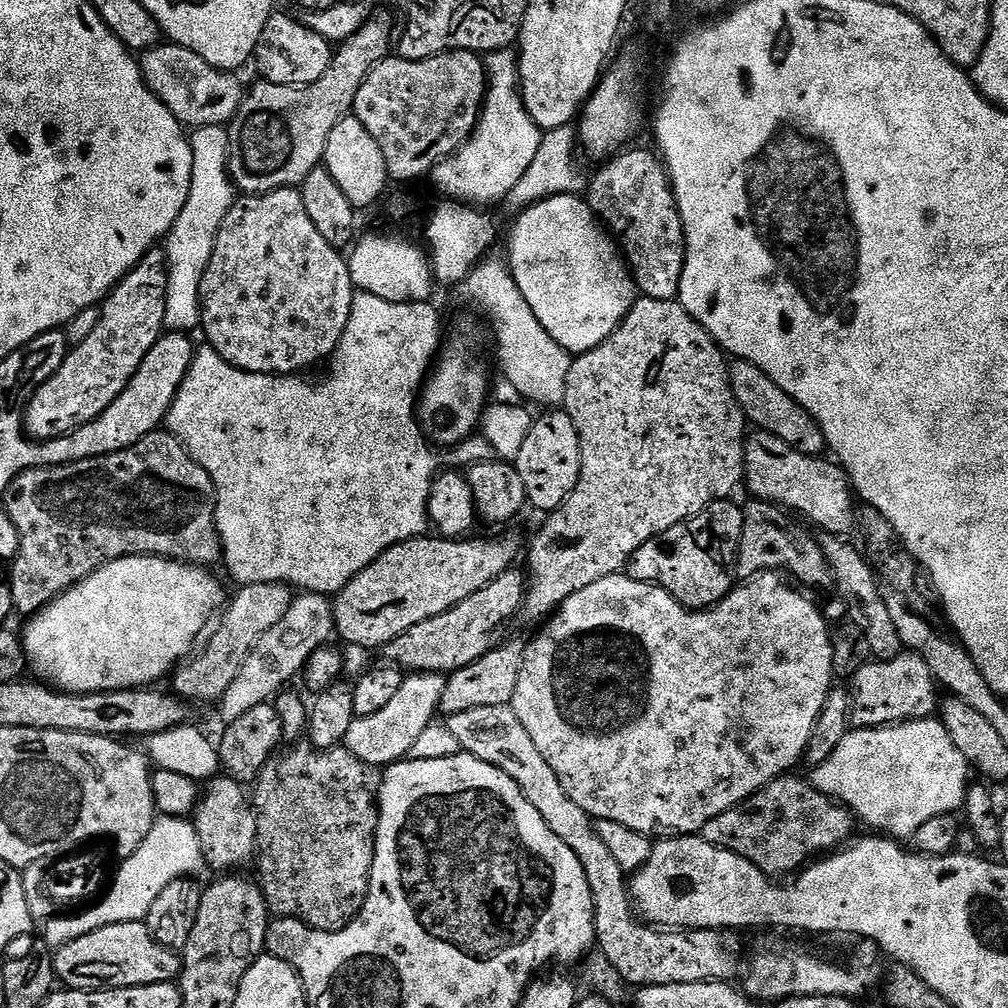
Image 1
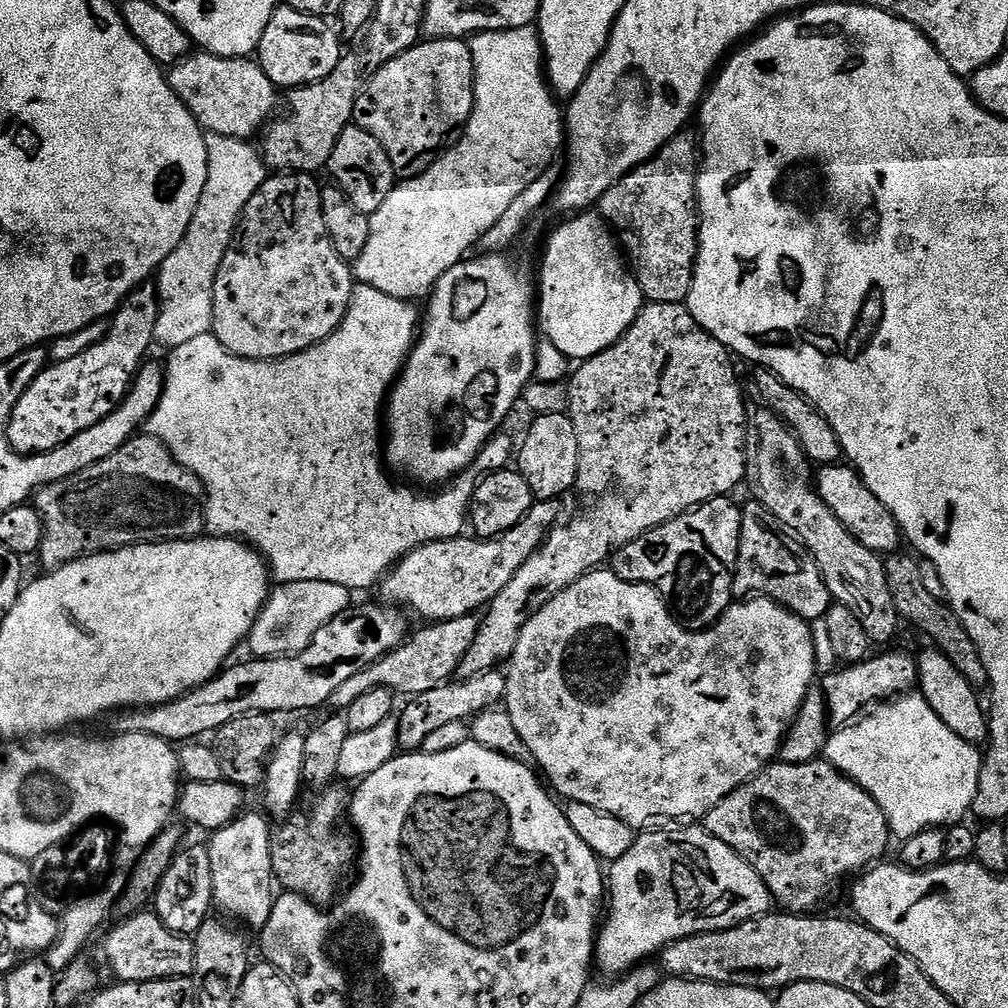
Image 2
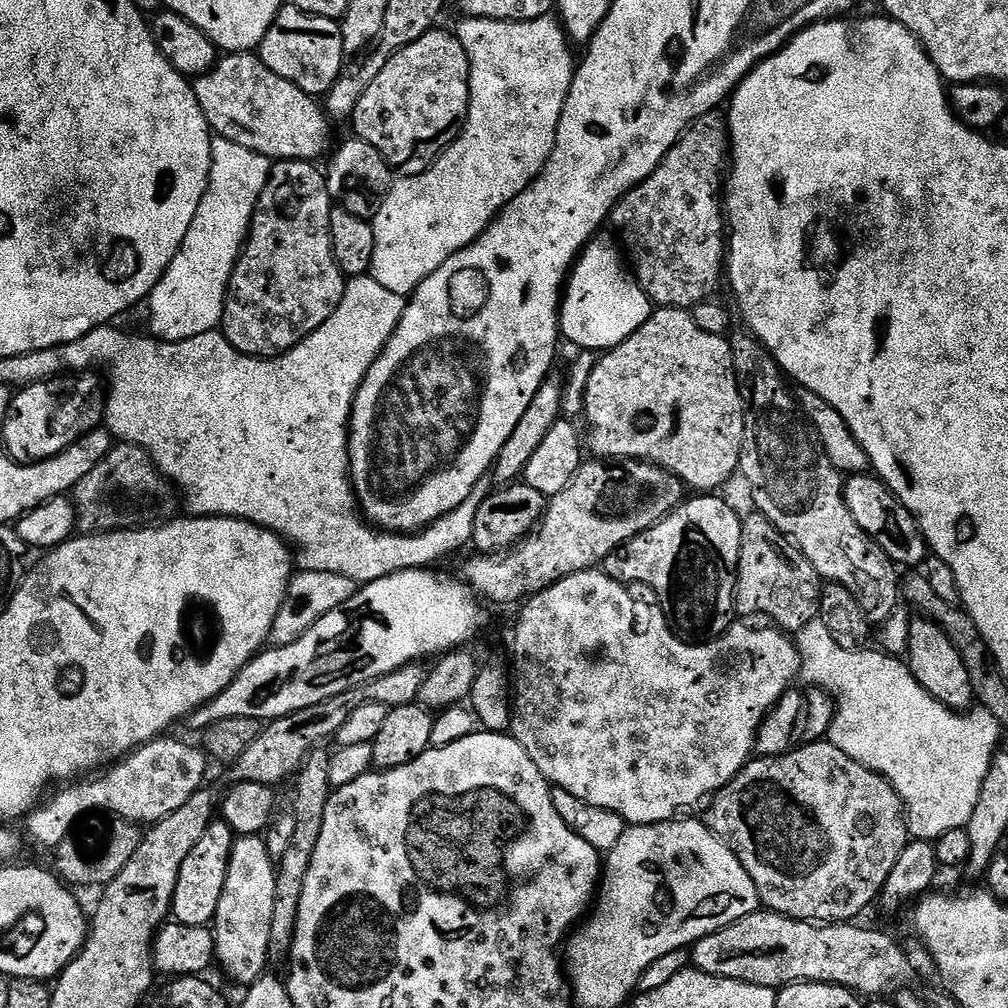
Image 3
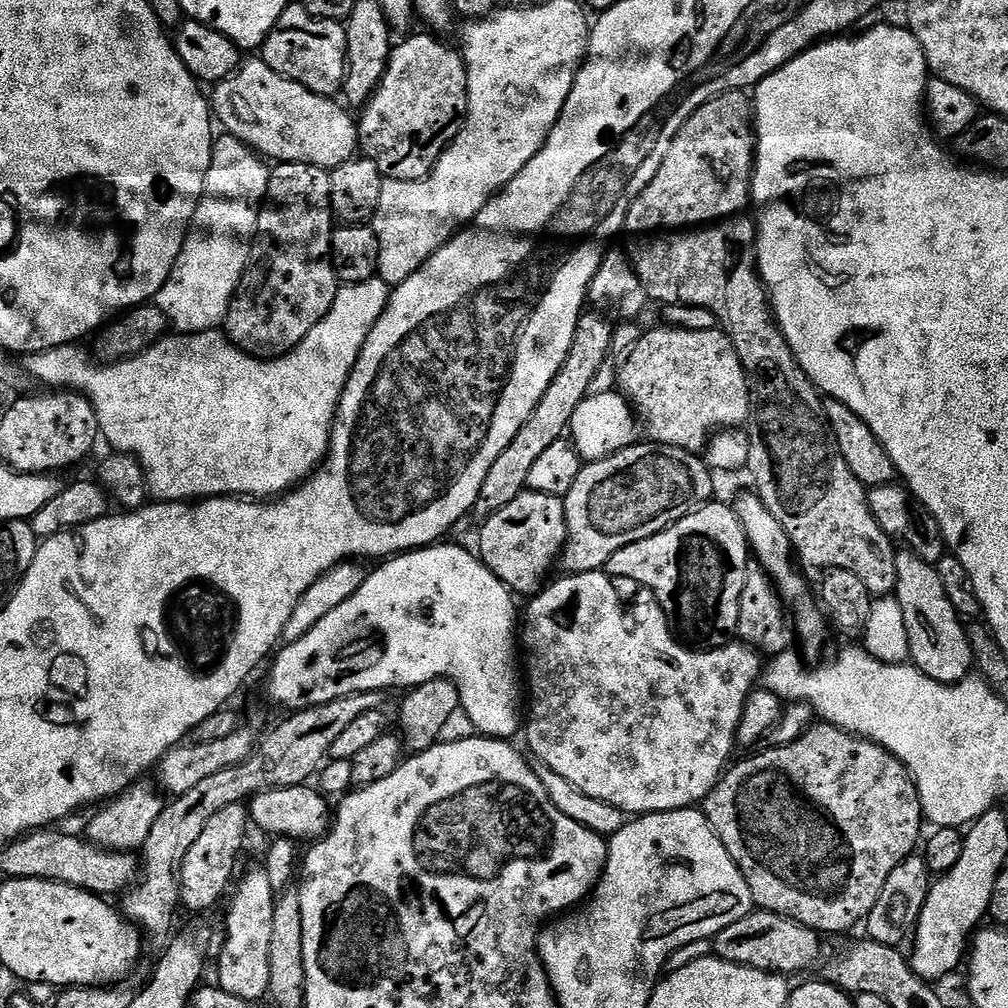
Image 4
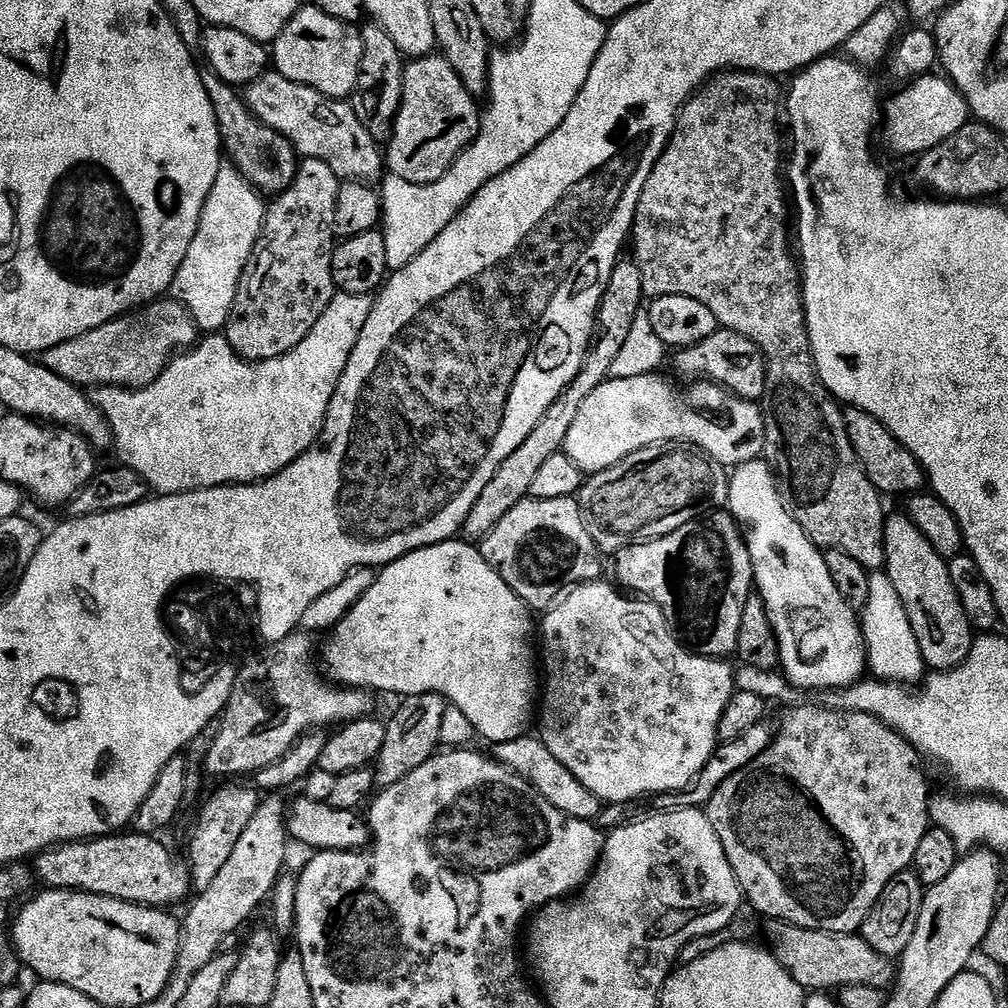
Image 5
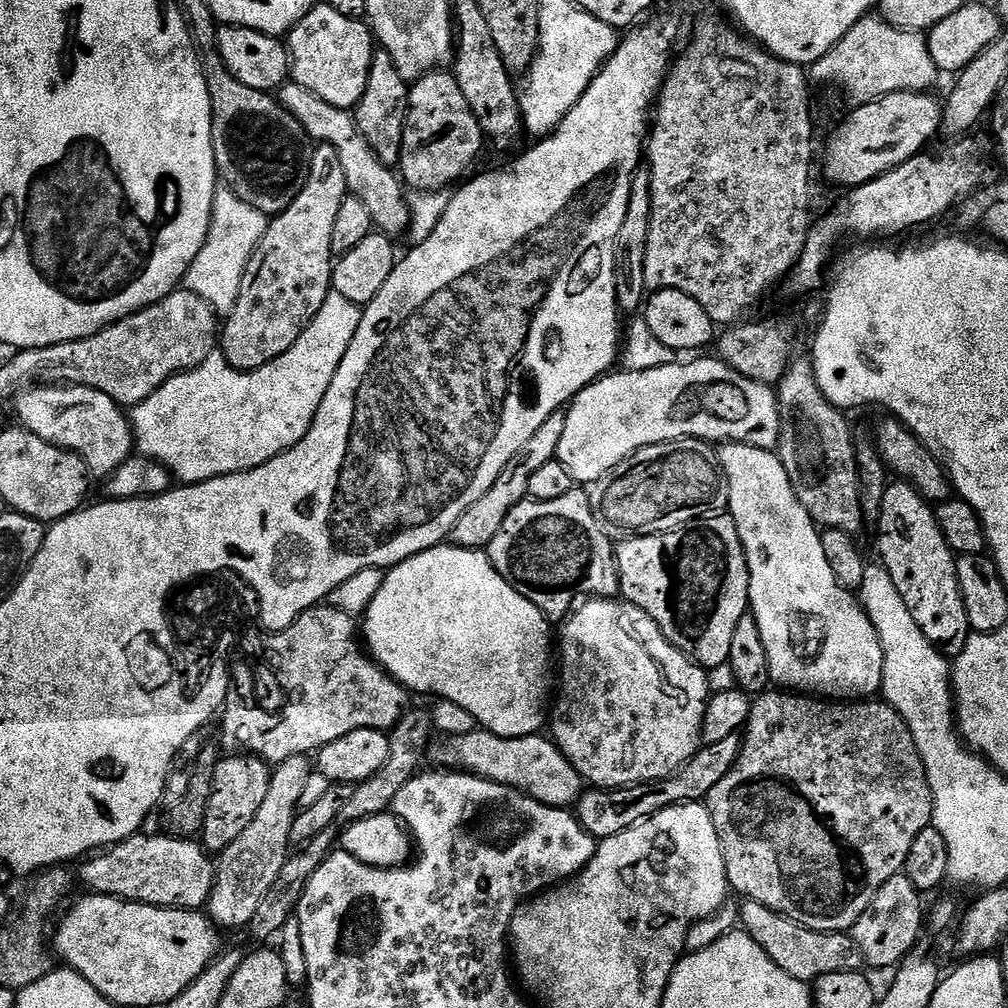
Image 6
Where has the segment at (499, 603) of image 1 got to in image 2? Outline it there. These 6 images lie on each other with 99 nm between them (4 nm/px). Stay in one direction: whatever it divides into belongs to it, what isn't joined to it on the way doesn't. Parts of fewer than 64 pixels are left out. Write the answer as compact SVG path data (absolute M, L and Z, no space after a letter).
M469 614L453 620L442 620L429 623L428 628L420 628L411 633L404 643L399 644L392 652L387 652L382 659L366 666L354 678L342 682L338 690L334 690L330 701L336 710L347 710L362 694L370 694L375 688L389 688L400 698L411 698L426 694L426 690L434 690L438 686L449 683L456 676L462 658L466 658L466 650L470 650L470 642L480 629L480 620Z

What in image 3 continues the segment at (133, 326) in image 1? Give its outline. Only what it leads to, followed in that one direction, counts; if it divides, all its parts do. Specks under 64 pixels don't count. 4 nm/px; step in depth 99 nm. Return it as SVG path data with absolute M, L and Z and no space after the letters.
M65 374L54 380L43 380L28 384L13 395L6 418L2 421L4 440L2 447L13 460L22 464L38 464L42 460L52 460L65 452L74 442L78 442L88 432L101 427L106 407L106 388L96 374Z

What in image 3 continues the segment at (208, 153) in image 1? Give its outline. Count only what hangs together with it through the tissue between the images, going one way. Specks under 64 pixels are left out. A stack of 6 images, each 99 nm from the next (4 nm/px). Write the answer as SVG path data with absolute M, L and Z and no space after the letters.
M216 136L215 139L213 139L212 169L210 170L210 178L206 186L206 194L202 194L202 202L198 202L198 214L194 214L194 222L190 222L190 230L186 230L186 238L182 242L182 246L178 250L174 262L170 262L166 274L162 274L158 286L154 286L152 295L149 296L146 301L146 309L148 308L148 324L152 327L150 332L155 339L165 340L167 344L170 342L186 342L186 338L198 338L198 334L214 332L221 327L224 318L224 303L228 297L228 283L234 274L236 264L240 261L240 254L244 251L244 243L248 240L248 232L252 228L252 216L256 212L256 207L260 201L260 195L266 186L268 175L272 173L273 167L273 161L269 160L267 156L258 154L254 150L246 150L246 146L238 146L238 142L230 142L221 136Z

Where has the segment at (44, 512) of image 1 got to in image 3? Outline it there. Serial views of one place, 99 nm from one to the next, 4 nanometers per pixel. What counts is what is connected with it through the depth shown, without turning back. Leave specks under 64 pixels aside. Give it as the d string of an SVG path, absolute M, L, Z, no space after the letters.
M123 442L112 447L106 458L102 458L102 462L98 462L74 489L78 528L84 534L159 526L179 513L176 511L180 504L182 508L177 489L161 474L148 451Z

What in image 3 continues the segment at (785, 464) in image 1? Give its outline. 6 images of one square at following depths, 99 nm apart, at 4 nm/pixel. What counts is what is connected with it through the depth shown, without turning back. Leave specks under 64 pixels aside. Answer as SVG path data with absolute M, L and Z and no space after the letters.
M849 475L844 485L844 497L858 526L862 526L862 530L892 559L893 564L897 566L905 564L908 570L916 570L919 569L916 567L920 563L921 567L929 559L928 542L920 529L920 523L916 521L916 515L897 498L896 493L884 485L879 476Z

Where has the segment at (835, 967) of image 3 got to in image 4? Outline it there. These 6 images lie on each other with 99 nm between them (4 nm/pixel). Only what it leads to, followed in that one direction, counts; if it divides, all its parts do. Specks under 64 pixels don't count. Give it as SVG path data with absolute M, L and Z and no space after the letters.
M753 910L746 918L738 918L734 926L726 926L714 938L714 952L726 962L757 968L763 972L775 972L785 978L791 972L804 972L820 960L821 933L802 926L785 916L773 912Z

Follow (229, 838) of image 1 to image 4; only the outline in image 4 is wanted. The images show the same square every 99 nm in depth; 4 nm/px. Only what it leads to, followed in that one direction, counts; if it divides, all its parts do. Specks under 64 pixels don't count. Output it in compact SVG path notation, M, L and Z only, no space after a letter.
M263 870L252 872L231 893L228 924L224 928L224 945L216 968L218 987L234 998L249 1002L264 1000L270 986L270 937L274 923L274 906L278 892L271 888L269 875Z

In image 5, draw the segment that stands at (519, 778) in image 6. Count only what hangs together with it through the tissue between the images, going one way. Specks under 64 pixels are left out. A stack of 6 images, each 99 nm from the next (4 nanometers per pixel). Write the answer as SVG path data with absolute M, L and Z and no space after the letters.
M525 734L516 740L495 745L494 759L527 780L538 790L538 794L542 794L542 798L546 798L546 802L550 802L550 806L562 810L562 814L590 821L599 817L602 801L590 794L590 790L586 790L586 786L582 786L582 782L578 782L578 778L574 778L574 774L570 774L570 770L566 770L566 766L562 766L562 762L558 762L558 758L554 758L554 754L550 754L550 750L546 750L546 746L535 735Z

